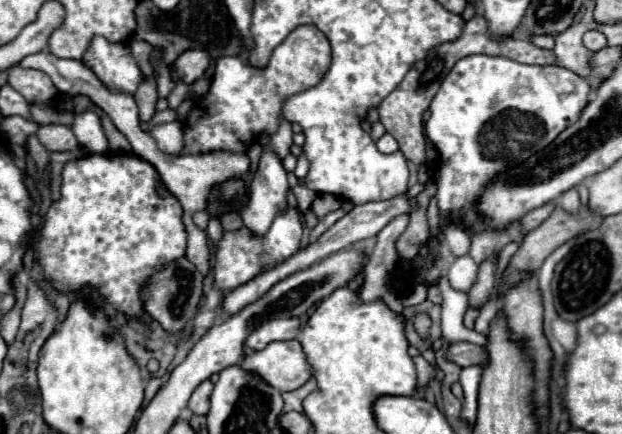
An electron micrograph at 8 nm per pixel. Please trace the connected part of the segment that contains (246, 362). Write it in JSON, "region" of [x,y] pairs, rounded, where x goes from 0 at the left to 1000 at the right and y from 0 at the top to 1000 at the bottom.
{"region":[[[477,783],[436,788],[429,802],[397,816],[384,843],[397,862],[420,866],[449,903],[477,899],[500,866],[500,848],[494,843],[490,816]]]}

